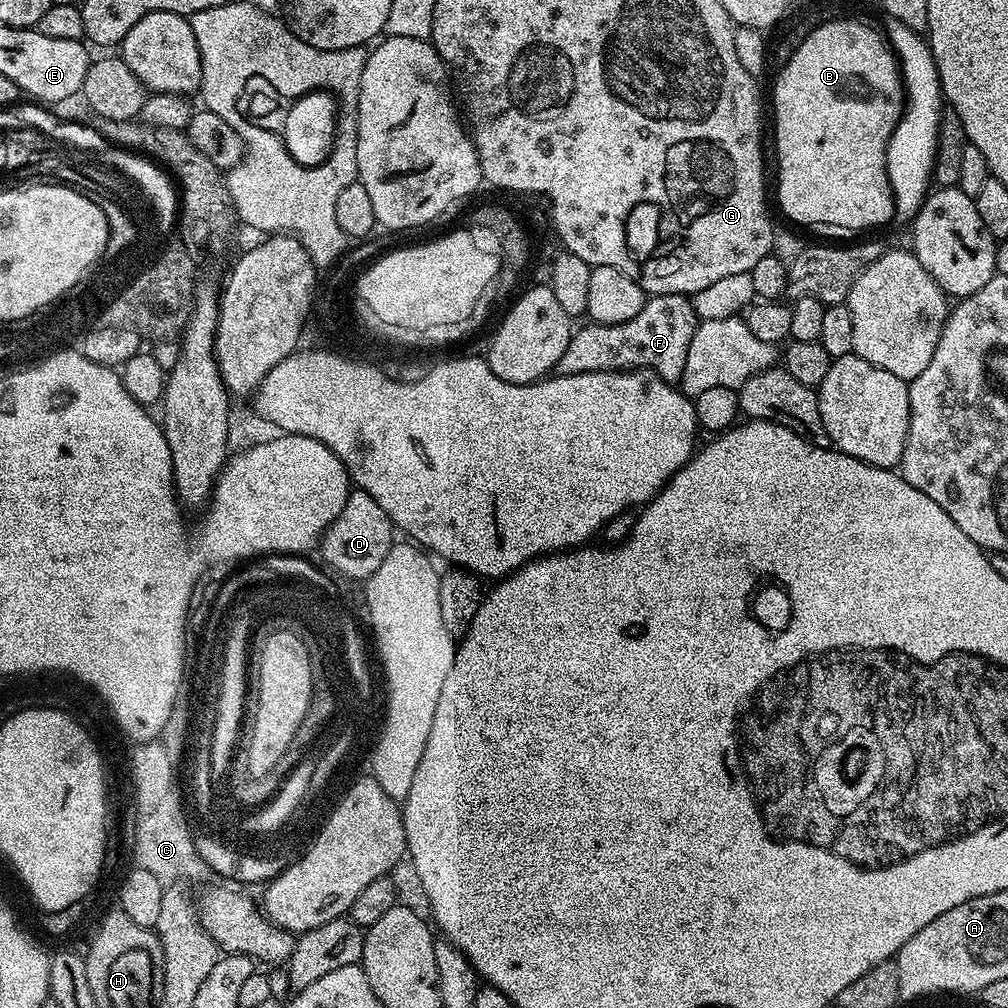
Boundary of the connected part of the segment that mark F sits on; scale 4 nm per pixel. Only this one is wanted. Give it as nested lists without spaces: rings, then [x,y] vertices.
[[[662,294],[648,296],[642,310],[630,318],[630,322],[621,324],[585,323],[585,328],[577,327],[566,346],[566,354],[557,362],[555,371],[561,376],[573,376],[583,372],[639,372],[647,370],[669,382],[679,381],[686,366],[687,351],[694,338],[698,317],[693,301],[682,294]]]

